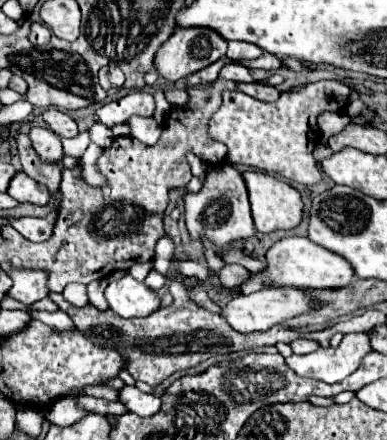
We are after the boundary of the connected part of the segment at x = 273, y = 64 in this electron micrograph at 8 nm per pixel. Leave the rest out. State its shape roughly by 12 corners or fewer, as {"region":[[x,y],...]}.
{"region":[[273,54],[239,62],[247,68],[279,70],[283,62]]}

